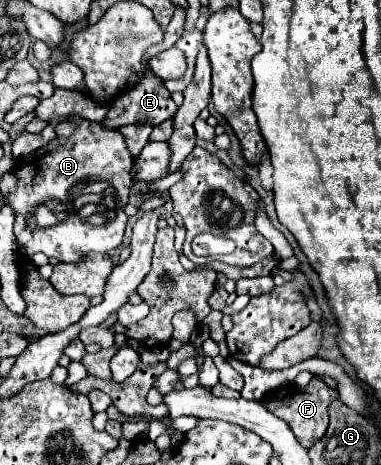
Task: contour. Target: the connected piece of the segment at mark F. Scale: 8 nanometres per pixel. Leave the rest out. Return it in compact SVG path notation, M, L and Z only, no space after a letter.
M312 377L312 381L306 387L296 387L294 383L284 385L276 391L272 391L270 395L266 395L260 403L274 415L278 415L282 421L286 421L290 425L290 429L294 431L298 443L306 449L310 449L318 439L324 437L326 427L328 427L328 405L332 399L336 399L336 391L330 389L324 381L320 381L318 377Z

